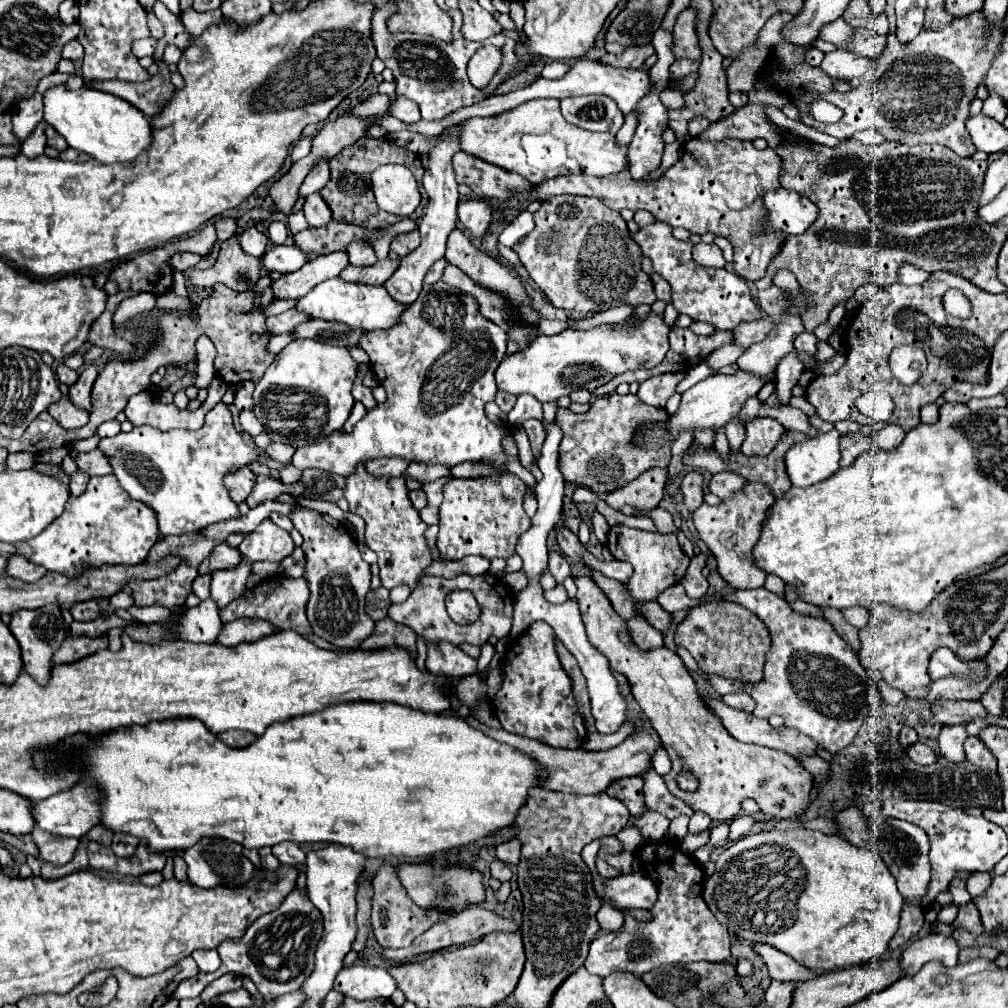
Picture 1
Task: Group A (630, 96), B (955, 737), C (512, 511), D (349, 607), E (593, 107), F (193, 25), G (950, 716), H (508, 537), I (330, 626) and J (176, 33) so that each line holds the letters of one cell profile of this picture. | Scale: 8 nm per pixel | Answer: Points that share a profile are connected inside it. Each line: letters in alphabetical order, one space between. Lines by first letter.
A
B
C H
D I
E
F
G
J

